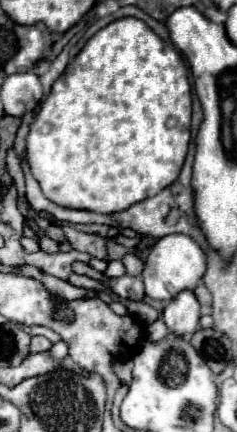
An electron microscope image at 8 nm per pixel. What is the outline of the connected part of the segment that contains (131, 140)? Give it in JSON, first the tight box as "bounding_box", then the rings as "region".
{"bounding_box":[26,17,192,213],"region":[[[126,17],[112,21],[104,29],[100,29],[86,45],[84,49],[76,55],[76,59],[66,67],[66,71],[58,77],[58,81],[52,85],[52,91],[48,99],[42,103],[40,113],[36,115],[34,123],[30,125],[30,133],[26,139],[26,155],[28,163],[32,169],[34,179],[38,179],[44,195],[54,201],[60,207],[70,207],[70,209],[86,209],[86,211],[96,211],[96,213],[118,213],[124,211],[126,207],[158,195],[158,191],[166,189],[174,179],[178,179],[180,169],[184,165],[188,145],[190,145],[190,117],[192,117],[192,91],[190,91],[190,81],[188,81],[188,69],[186,63],[180,55],[180,51],[168,43],[164,43],[144,21]]]}

